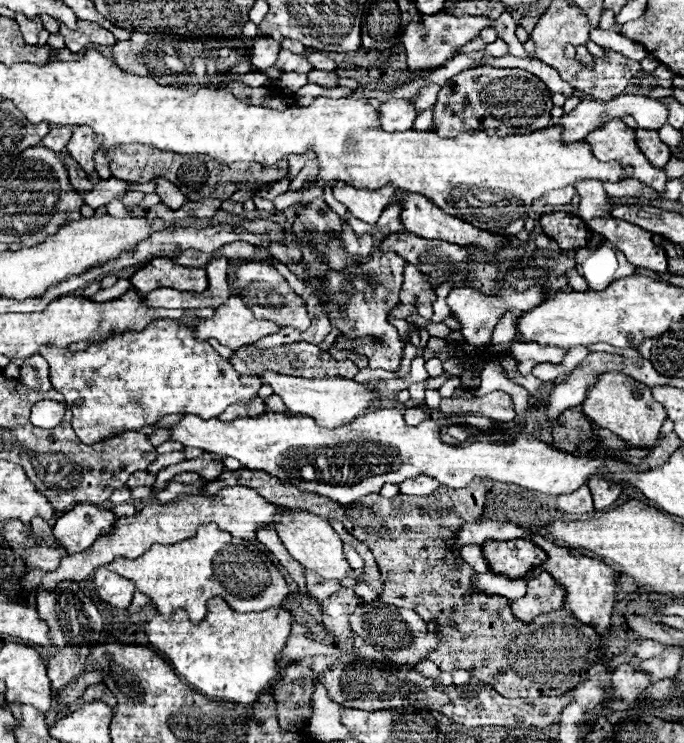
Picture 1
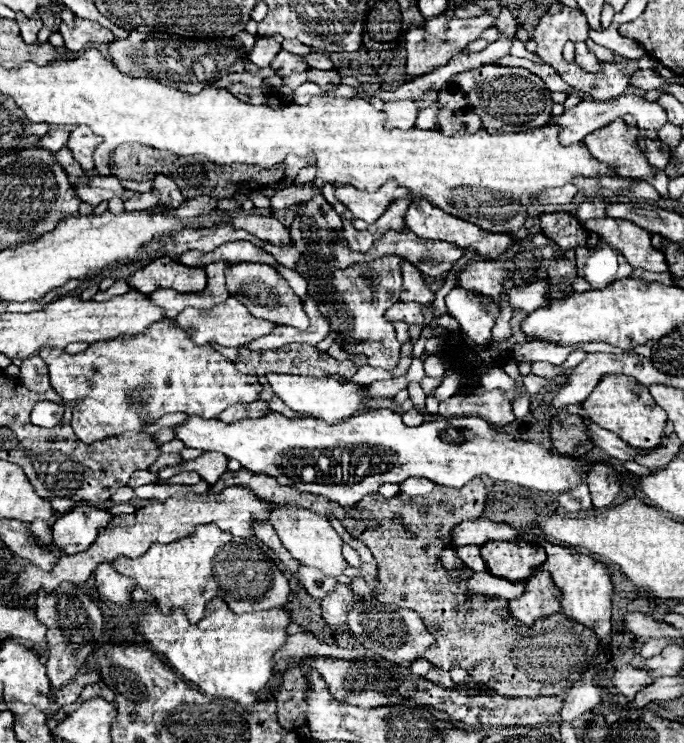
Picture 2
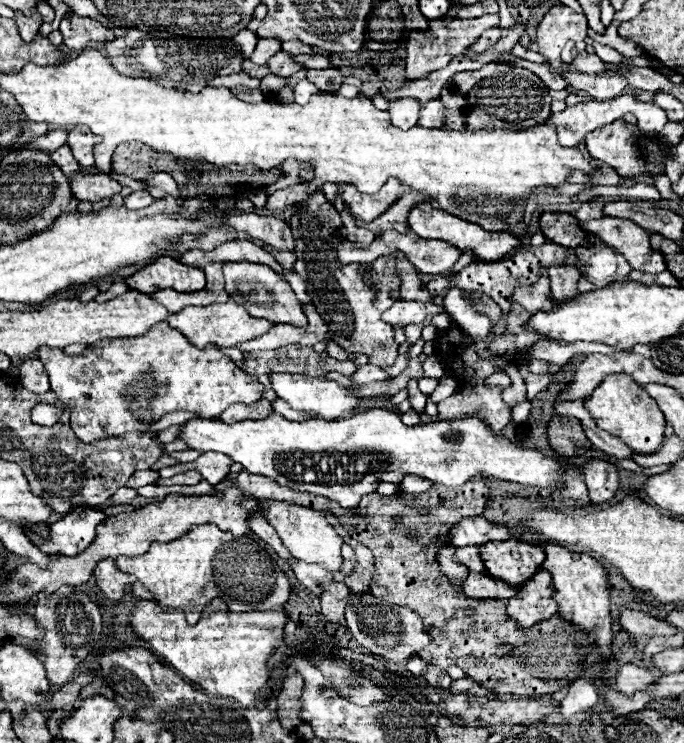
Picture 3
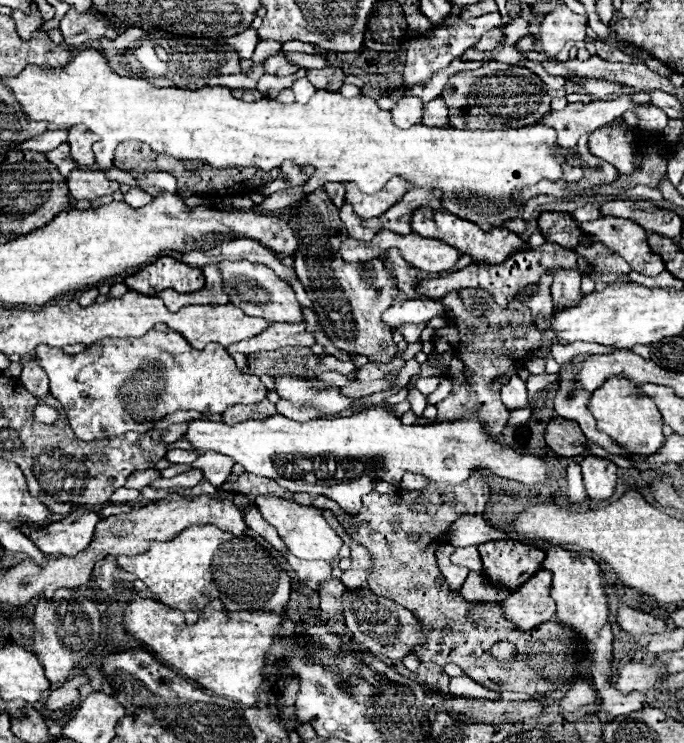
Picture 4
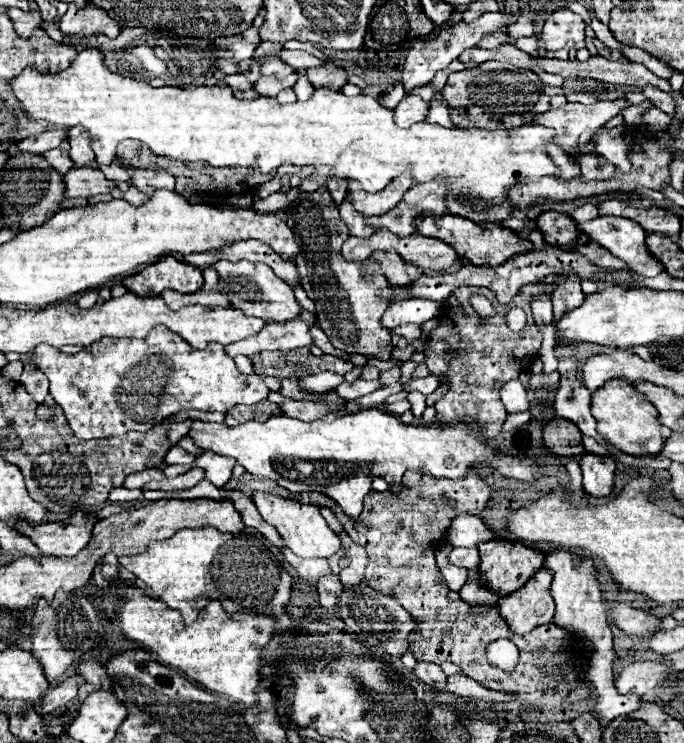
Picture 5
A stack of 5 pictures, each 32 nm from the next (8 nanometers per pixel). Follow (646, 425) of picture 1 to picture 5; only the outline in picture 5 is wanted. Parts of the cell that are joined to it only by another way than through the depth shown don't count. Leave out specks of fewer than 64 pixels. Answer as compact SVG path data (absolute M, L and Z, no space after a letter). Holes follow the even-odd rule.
M620 378L606 382L592 394L590 410L598 422L598 432L604 434L622 452L632 456L652 456L662 450L664 438L660 434L662 424L658 410L652 406L652 402L648 402L648 398L644 398L644 394L634 388L632 382L620 382Z

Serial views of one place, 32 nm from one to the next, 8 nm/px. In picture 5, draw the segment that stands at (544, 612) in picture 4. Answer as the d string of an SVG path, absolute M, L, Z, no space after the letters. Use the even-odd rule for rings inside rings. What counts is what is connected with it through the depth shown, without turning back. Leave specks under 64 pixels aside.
M542 568L534 574L516 594L498 600L502 618L510 624L512 632L526 634L536 626L548 624L554 618L554 600L550 596L552 572Z

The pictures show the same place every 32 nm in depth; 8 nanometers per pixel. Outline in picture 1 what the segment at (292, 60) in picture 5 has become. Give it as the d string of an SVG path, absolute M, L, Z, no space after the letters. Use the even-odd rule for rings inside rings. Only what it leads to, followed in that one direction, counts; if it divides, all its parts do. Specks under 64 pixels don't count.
M322 52L308 54L308 60L310 60L310 64L312 64L316 70L326 70L326 72L338 70L338 64L336 64L332 58L328 58L326 54L322 54Z

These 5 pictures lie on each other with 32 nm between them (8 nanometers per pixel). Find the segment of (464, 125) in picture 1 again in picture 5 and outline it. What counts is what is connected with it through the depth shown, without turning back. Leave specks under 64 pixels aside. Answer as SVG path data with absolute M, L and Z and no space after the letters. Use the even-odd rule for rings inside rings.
M494 60L472 70L450 74L442 94L450 106L450 120L458 128L514 128L530 124L536 114L550 110L550 96L544 94L544 84L534 72Z

